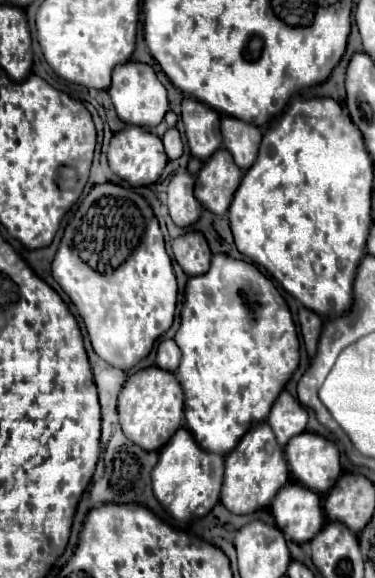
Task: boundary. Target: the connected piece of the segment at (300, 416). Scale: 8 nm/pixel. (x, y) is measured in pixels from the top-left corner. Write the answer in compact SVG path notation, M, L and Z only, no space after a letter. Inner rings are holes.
M286 390L276 398L270 416L268 416L268 424L272 426L278 444L284 448L286 442L296 436L302 434L306 424L308 424L308 412L304 410L304 406L294 400Z

